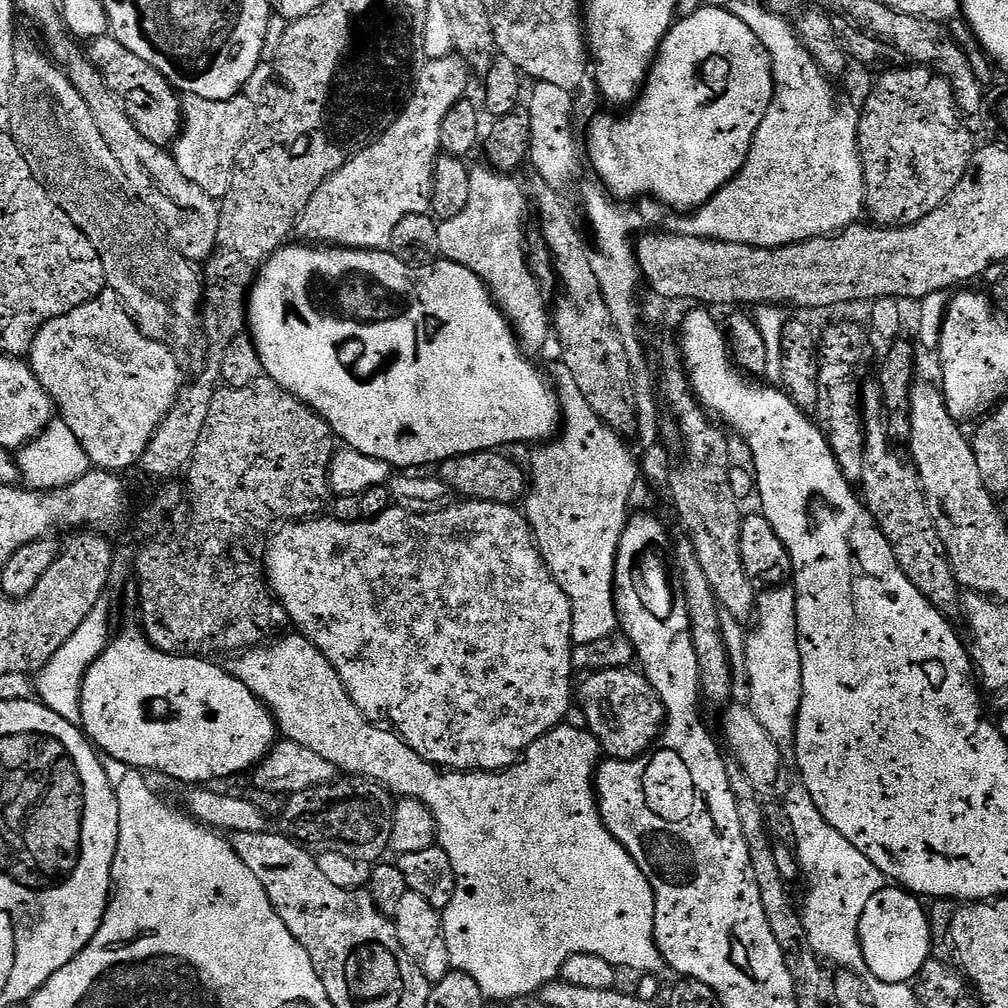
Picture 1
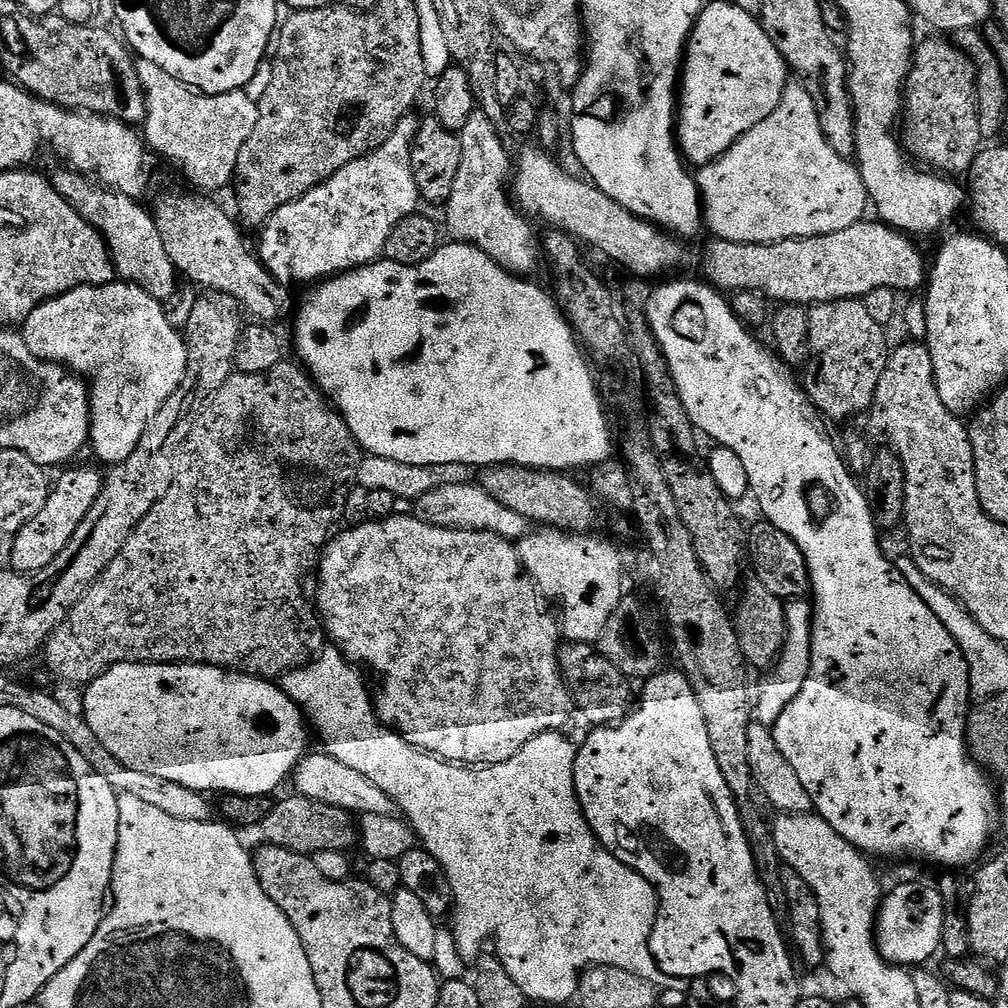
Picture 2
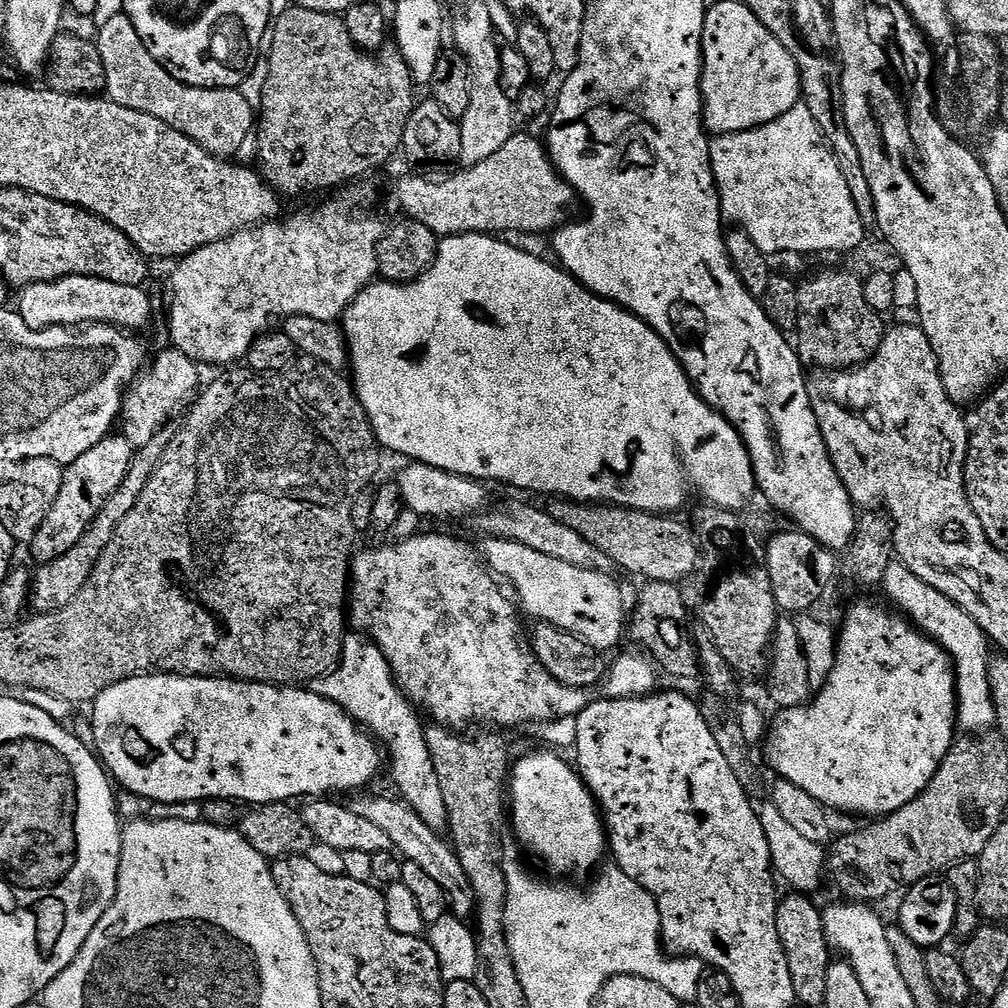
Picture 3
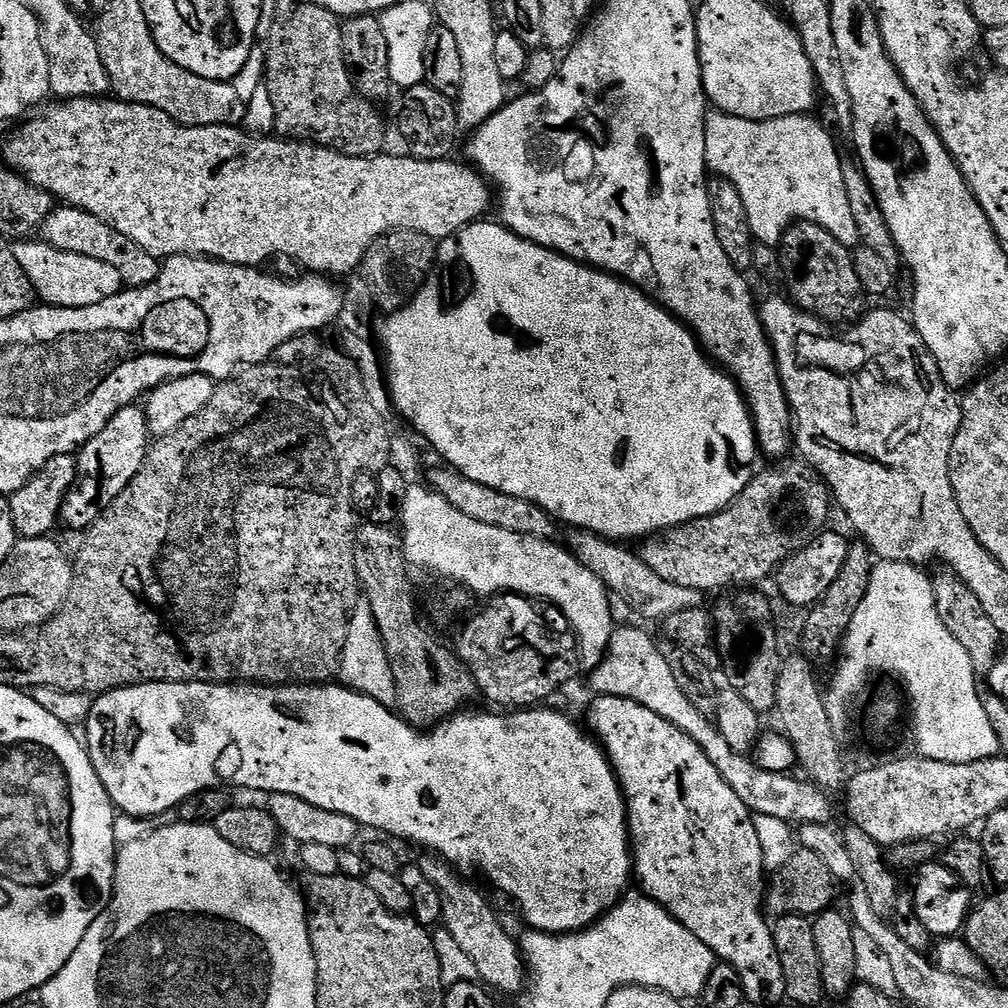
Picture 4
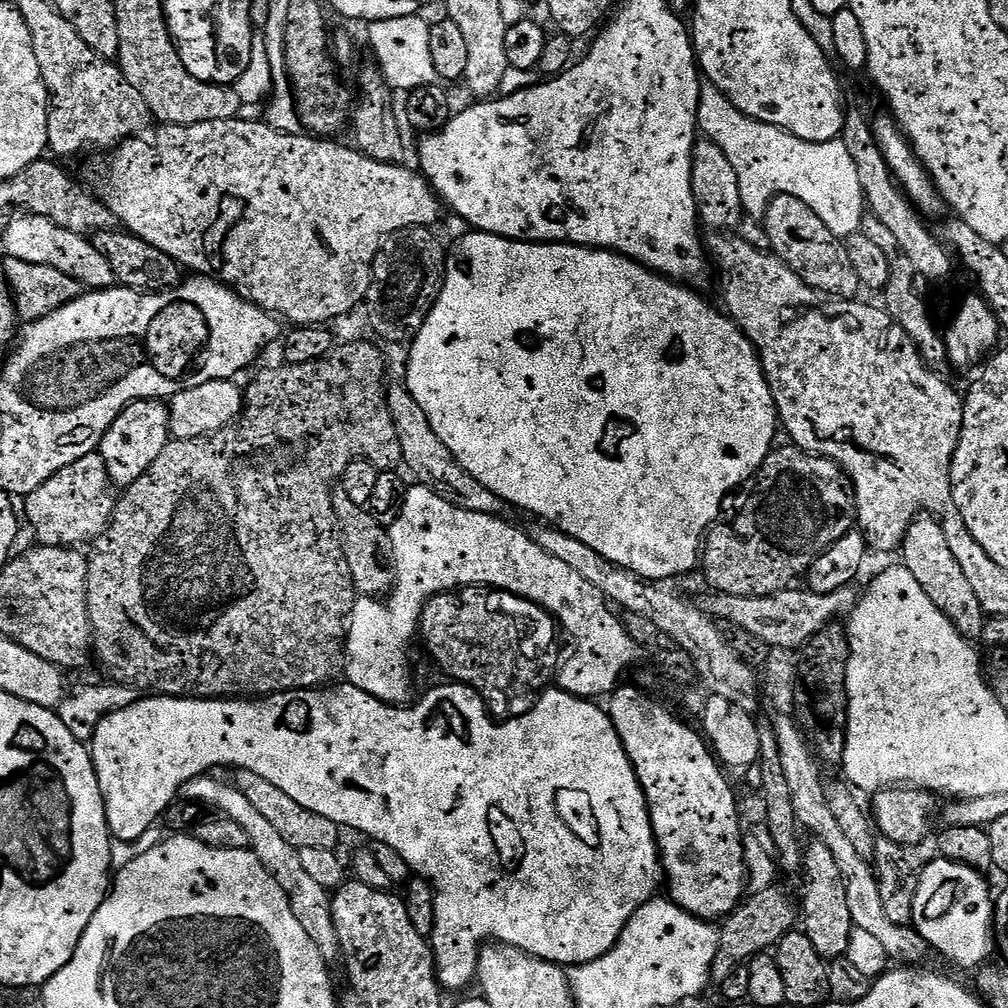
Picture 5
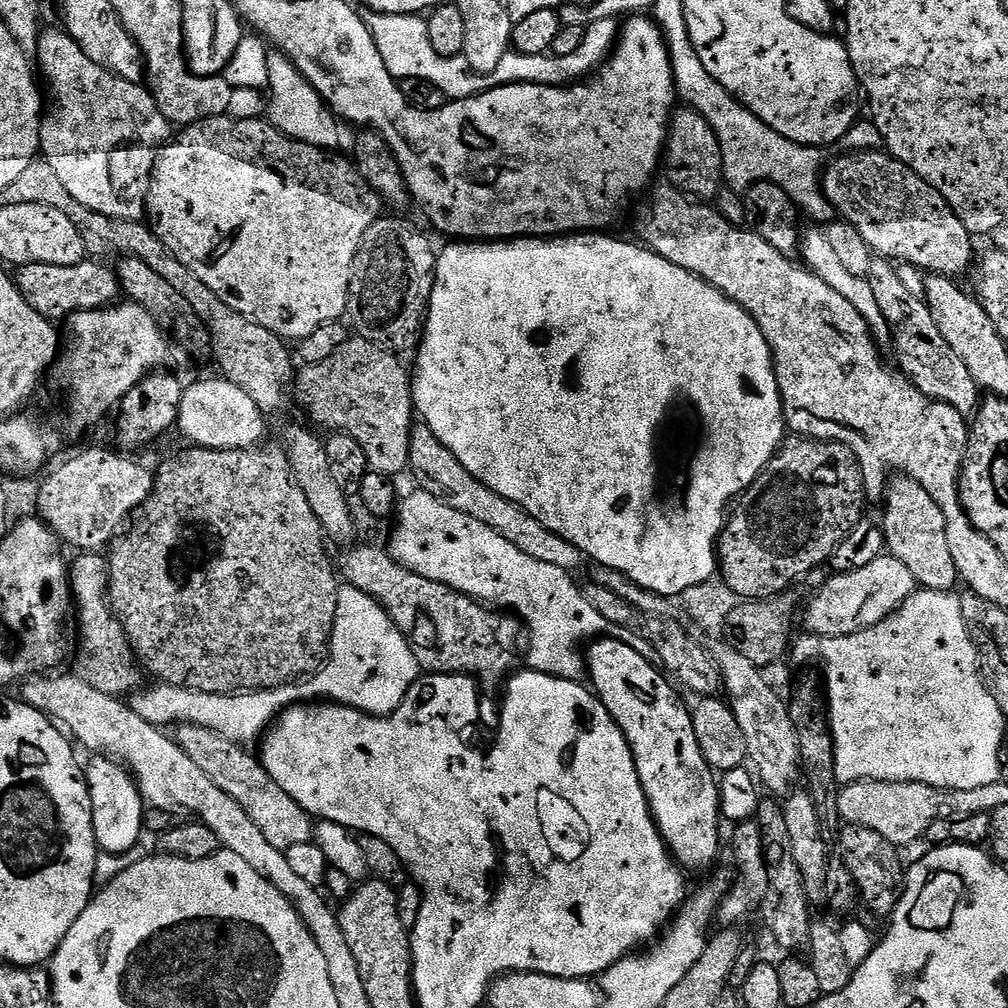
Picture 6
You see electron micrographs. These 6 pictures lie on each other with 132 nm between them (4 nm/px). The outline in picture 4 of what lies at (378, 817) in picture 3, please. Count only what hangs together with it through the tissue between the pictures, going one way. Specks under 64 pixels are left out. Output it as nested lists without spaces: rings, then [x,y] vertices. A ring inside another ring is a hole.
[[[424,854],[421,857],[421,860],[418,860],[418,867],[440,891],[443,927],[454,936],[458,945],[462,946],[463,953],[474,962],[479,979],[493,993],[516,992],[519,988],[521,991],[526,984],[526,965],[519,943],[514,936],[512,940],[511,934],[500,925],[500,920],[492,913],[487,898],[474,885],[467,884],[464,881],[467,879],[452,865],[444,863],[441,857],[435,854]]]

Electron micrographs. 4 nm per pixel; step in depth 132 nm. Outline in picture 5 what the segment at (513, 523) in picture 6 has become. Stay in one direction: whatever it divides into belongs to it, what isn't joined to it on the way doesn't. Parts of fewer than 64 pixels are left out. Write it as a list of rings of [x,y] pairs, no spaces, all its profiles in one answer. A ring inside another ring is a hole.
[[[389,379],[384,398],[388,403],[390,418],[394,422],[394,430],[398,434],[398,442],[402,446],[403,467],[408,467],[420,479],[417,481],[423,487],[429,488],[431,492],[436,492],[446,502],[450,502],[462,510],[491,516],[500,516],[503,513],[502,510],[505,511],[506,505],[503,500],[498,498],[498,494],[486,490],[486,486],[482,486],[482,482],[478,482],[478,478],[474,478],[474,474],[466,474],[466,470],[462,470],[462,466],[456,461],[454,454],[450,454],[450,450],[446,450],[442,438],[438,438],[438,434],[434,434],[434,430],[430,426],[430,418],[426,418],[422,406],[418,406],[418,402],[414,402],[414,394],[410,394],[407,383],[400,381],[399,384],[398,381]]]

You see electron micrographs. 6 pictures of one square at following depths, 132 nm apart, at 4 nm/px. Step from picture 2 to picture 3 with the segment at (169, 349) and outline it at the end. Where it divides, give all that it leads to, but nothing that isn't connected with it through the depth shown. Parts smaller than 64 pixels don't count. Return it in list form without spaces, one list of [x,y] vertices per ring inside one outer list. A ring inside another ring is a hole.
[[[67,276],[45,284],[29,284],[19,293],[18,311],[31,328],[62,328],[82,324],[114,324],[117,328],[144,328],[152,316],[152,304],[143,287],[122,286],[93,276]],[[179,350],[171,351],[162,353],[145,372],[143,369],[127,385],[122,399],[118,424],[119,427],[124,427],[121,428],[122,434],[131,442],[133,449],[145,448],[156,437],[157,433],[165,429],[164,423],[180,407],[183,409],[197,395],[198,389],[201,387],[201,369],[196,361],[191,360],[189,356],[184,355]]]

